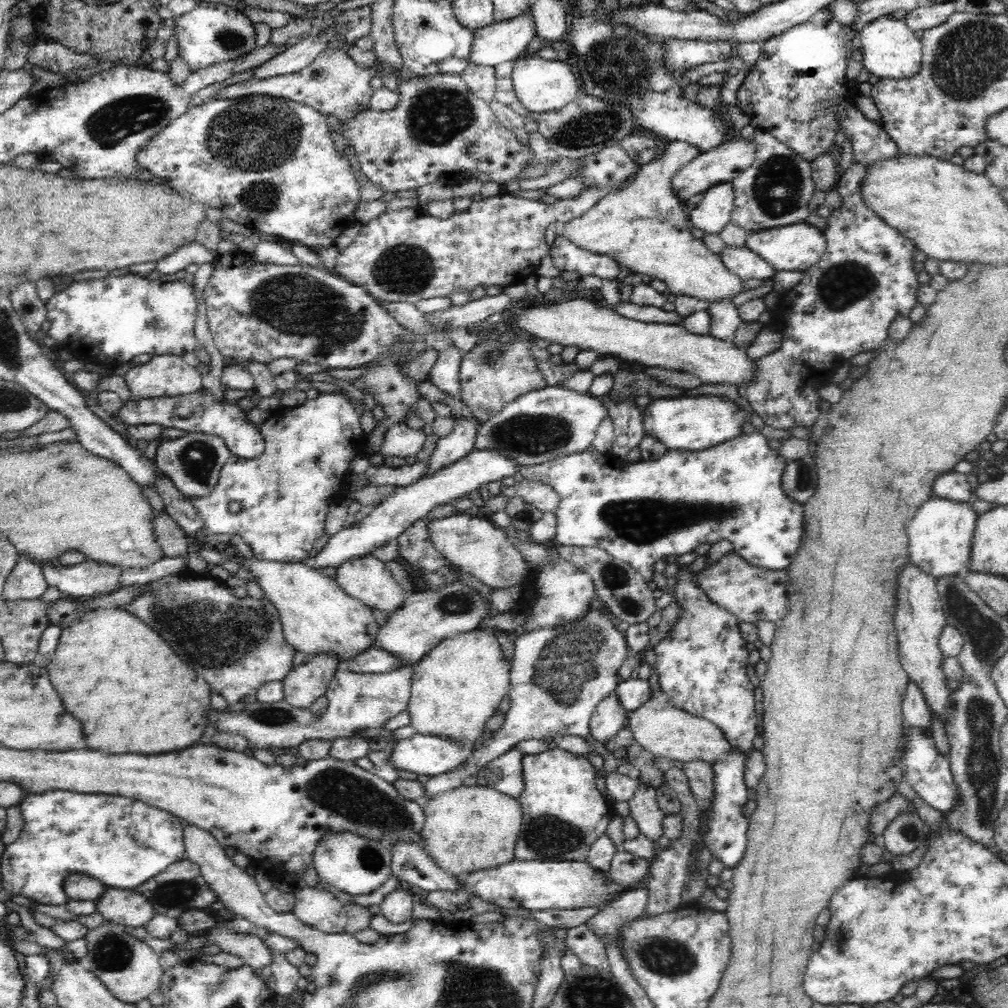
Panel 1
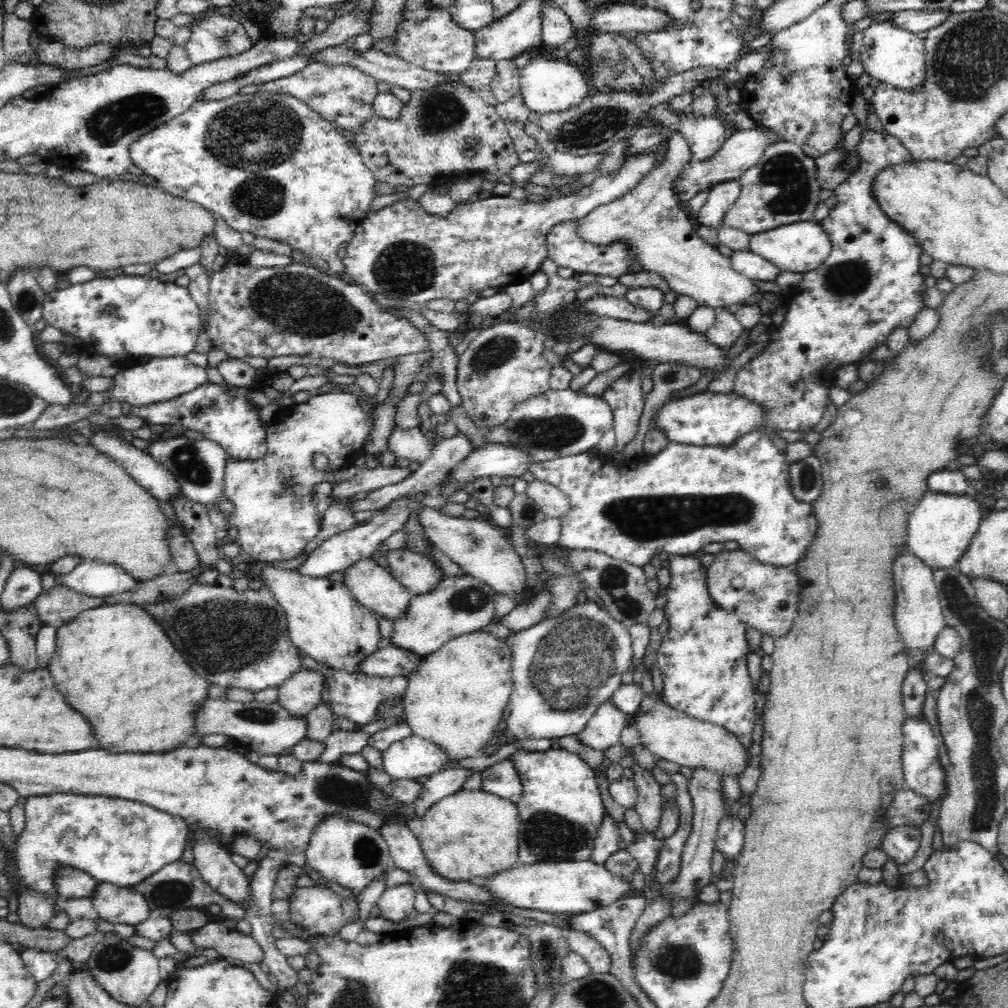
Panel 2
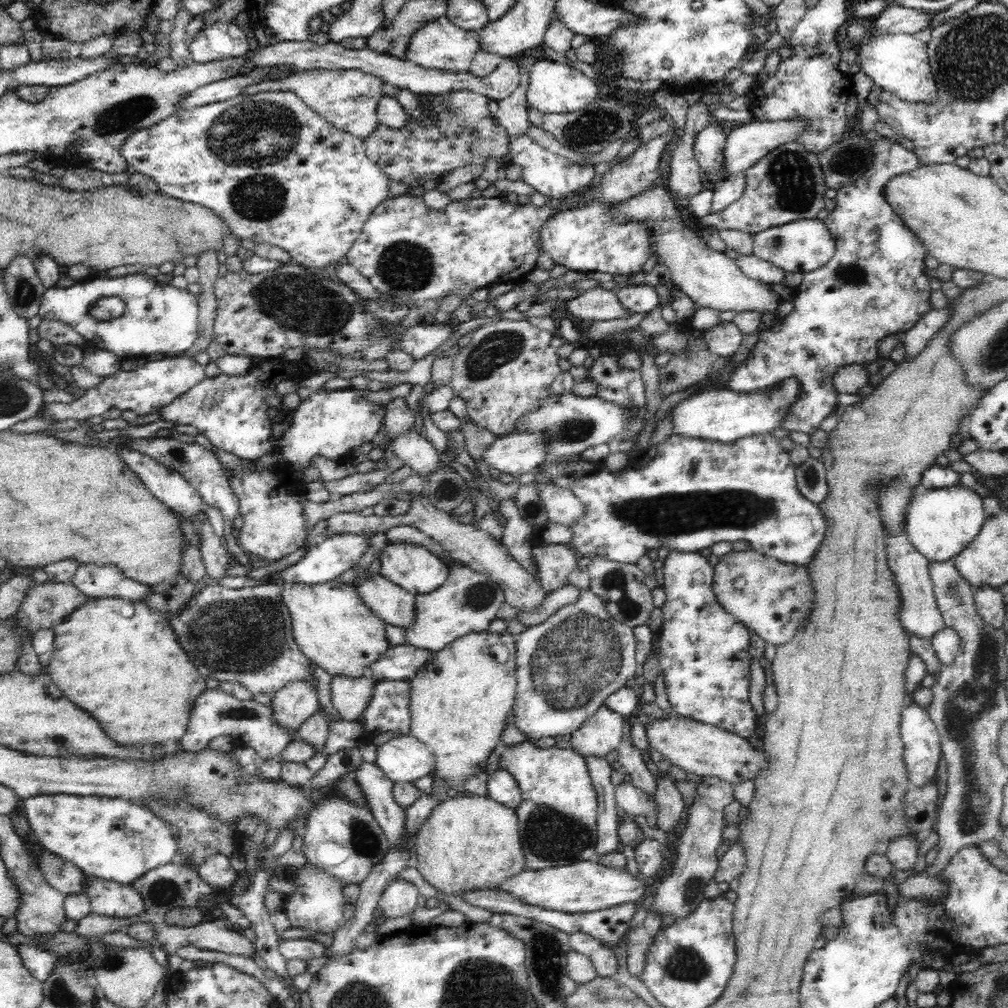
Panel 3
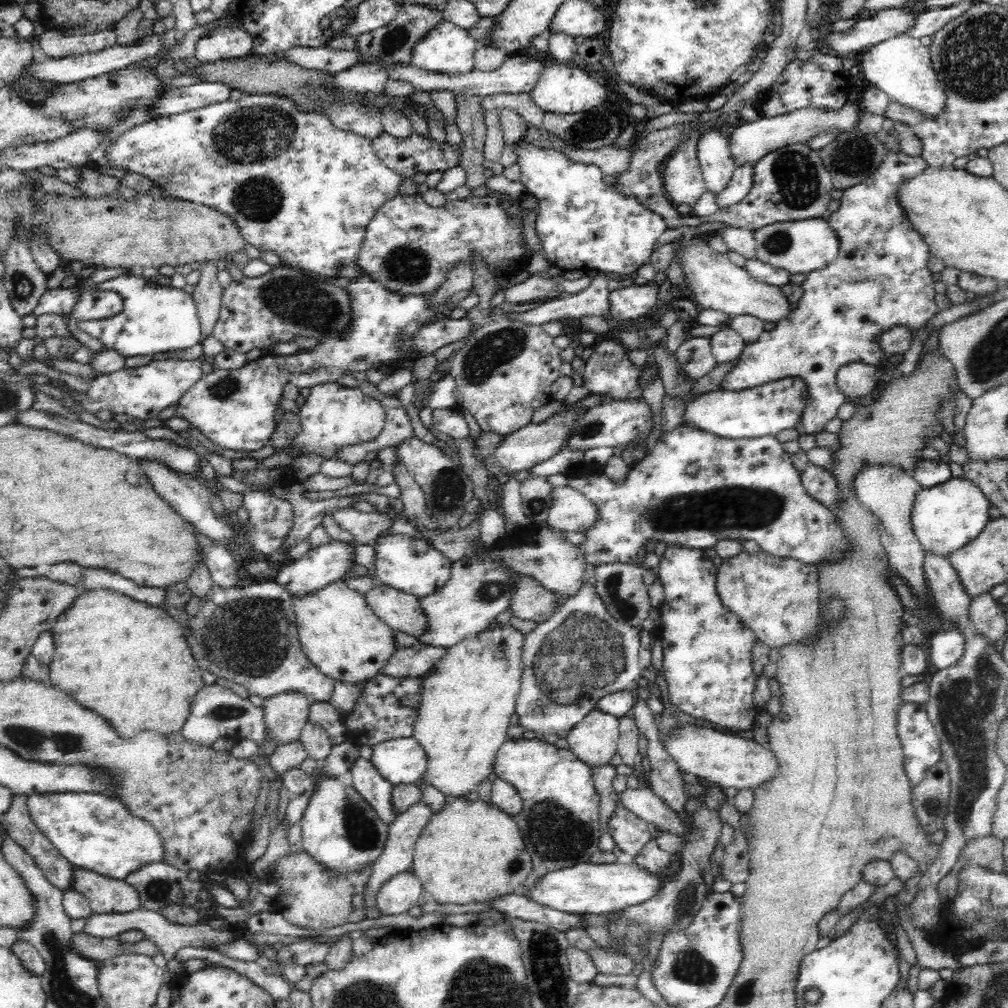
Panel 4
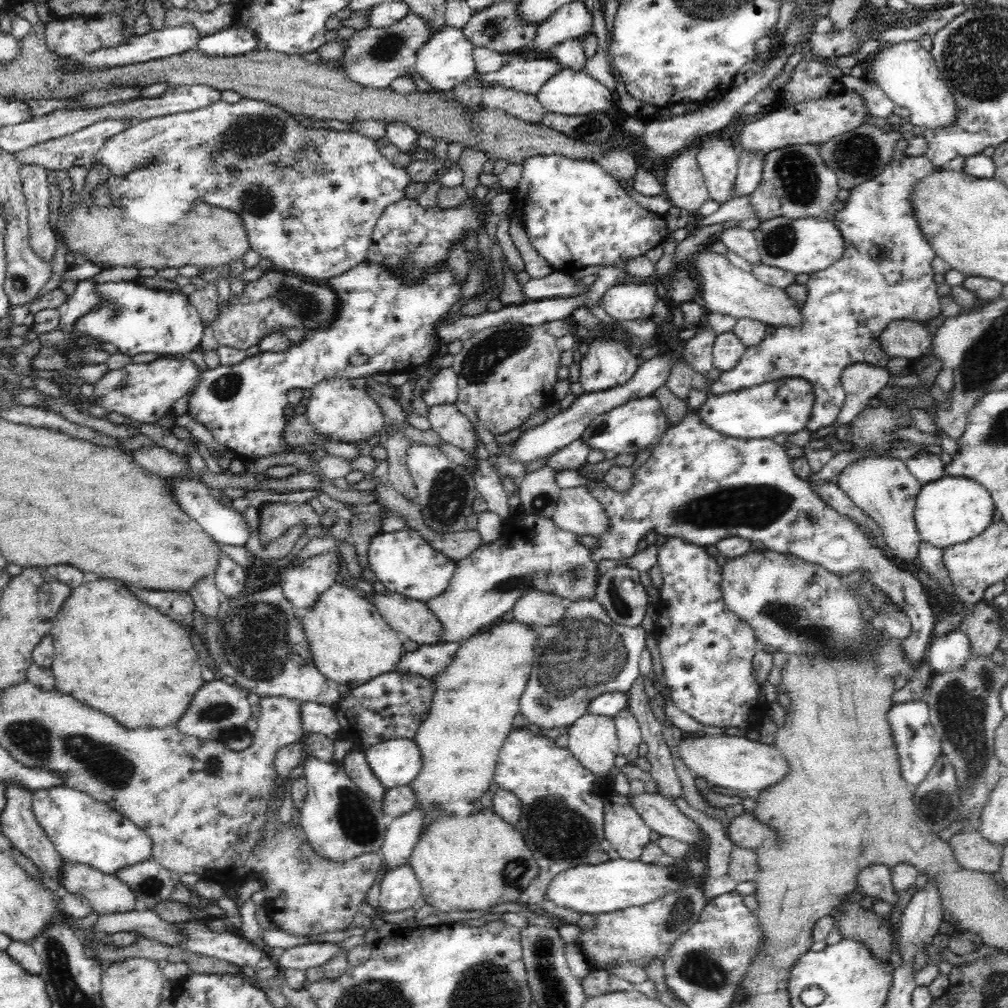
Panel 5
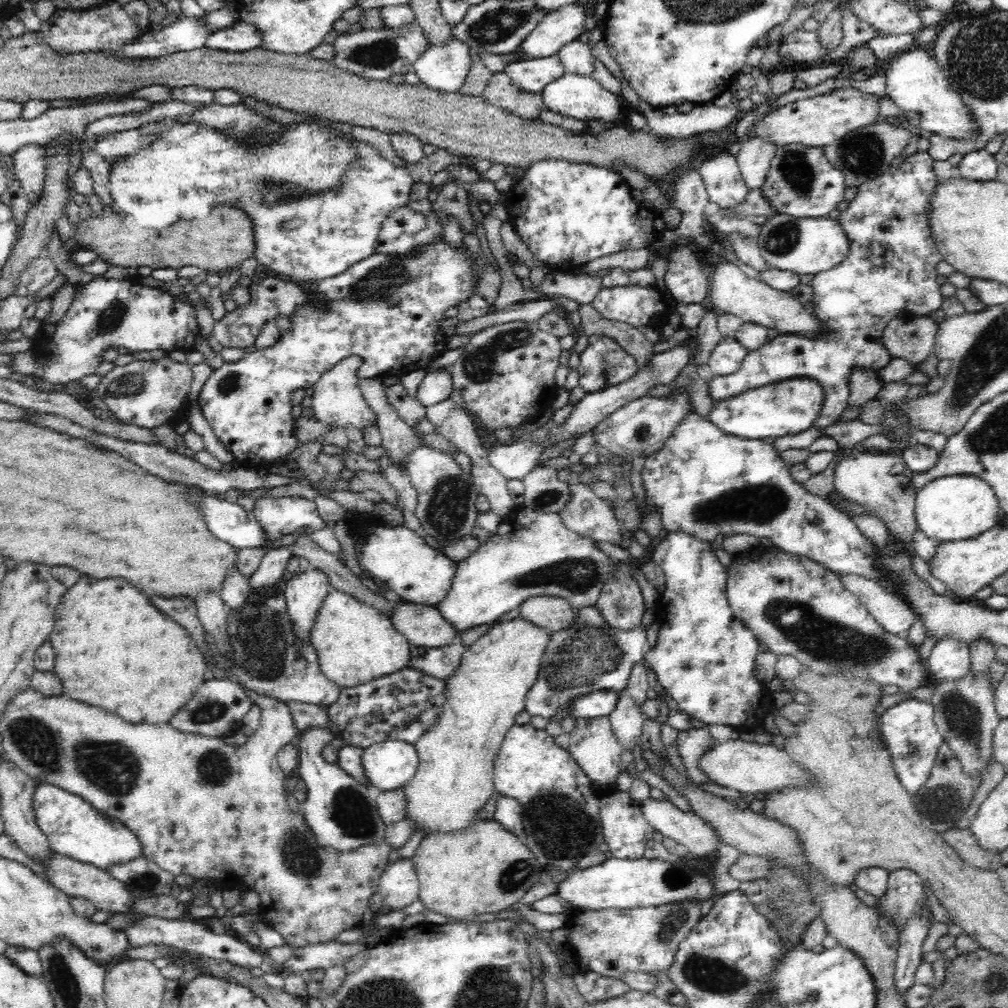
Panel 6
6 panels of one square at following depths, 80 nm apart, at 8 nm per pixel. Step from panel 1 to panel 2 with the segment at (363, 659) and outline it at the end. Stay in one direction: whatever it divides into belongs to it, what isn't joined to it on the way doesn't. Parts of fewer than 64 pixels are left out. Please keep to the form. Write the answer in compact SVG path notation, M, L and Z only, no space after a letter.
M385 643L374 654L364 658L362 664L358 666L358 672L380 678L384 678L385 675L405 673L409 675L420 664L422 658Z

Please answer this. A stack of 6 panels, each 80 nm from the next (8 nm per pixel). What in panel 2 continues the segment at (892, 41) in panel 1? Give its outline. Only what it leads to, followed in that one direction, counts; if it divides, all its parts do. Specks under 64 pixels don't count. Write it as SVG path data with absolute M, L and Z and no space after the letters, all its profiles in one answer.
M890 21L873 23L863 30L863 46L860 51L862 69L871 78L880 82L891 83L902 89L913 89L921 85L925 74L925 42L912 33L894 25Z

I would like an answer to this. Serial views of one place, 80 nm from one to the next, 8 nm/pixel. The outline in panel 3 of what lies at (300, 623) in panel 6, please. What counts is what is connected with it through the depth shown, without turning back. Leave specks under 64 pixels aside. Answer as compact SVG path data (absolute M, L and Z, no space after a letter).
M362 532L362 534L344 534L344 536L334 535L333 537L328 537L326 542L322 540L322 544L317 542L310 546L310 548L305 552L305 555L296 562L296 564L281 570L278 572L277 576L279 578L287 579L287 582L304 582L307 584L330 582L330 580L338 578L340 574L344 574L346 570L360 563L362 552L364 552L364 550L369 547L368 544L370 544L370 538L368 538L368 536L364 536L364 533L367 532Z

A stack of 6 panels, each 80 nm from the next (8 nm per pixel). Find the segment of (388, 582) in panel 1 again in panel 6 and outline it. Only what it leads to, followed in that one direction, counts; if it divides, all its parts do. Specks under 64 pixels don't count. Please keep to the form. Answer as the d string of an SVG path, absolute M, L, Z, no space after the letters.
M404 601L404 603L391 603L389 609L387 617L392 621L394 628L402 633L410 644L423 646L425 649L444 648L444 646L456 644L461 640L461 633L453 632L451 625L441 617L434 606Z

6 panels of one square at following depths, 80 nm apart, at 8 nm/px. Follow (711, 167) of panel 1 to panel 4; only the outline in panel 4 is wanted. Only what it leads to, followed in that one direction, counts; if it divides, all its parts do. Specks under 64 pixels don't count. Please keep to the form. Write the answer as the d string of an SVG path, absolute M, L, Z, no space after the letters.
M848 99L838 112L821 112L814 108L800 109L794 113L772 118L758 118L750 122L742 122L734 130L729 141L729 156L732 156L733 164L737 167L748 164L756 164L765 154L783 146L796 143L806 143L816 134L824 130L832 130L832 127L840 127L841 132L849 132L856 127L863 109L859 101Z

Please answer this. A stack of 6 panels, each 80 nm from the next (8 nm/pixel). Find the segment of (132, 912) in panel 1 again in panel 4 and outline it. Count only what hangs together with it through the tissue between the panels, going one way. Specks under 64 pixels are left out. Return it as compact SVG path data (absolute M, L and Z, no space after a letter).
M74 866L72 890L88 898L93 914L124 914L142 908L138 892L126 881L114 881Z

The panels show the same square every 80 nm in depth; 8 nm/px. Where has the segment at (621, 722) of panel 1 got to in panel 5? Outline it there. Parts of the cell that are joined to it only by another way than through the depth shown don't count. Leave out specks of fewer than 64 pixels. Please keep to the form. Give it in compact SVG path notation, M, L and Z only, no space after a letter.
M583 714L569 728L567 748L580 764L592 774L604 778L615 767L614 760L620 754L615 719L600 714Z

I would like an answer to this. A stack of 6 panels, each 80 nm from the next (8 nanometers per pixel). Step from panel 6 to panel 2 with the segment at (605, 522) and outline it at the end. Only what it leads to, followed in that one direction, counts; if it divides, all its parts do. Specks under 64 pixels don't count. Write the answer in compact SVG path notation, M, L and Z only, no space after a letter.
M534 480L527 484L526 495L532 499L532 502L550 518L562 518L570 510L570 501L568 496L558 489L558 487Z

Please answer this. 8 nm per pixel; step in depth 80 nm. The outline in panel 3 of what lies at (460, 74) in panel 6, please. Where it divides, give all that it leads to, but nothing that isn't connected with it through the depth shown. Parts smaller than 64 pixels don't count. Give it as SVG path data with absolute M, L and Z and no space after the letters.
M444 14L436 19L429 19L412 32L412 36L408 38L408 46L405 47L405 59L422 68L465 73L470 70L479 48L478 32L461 29Z

